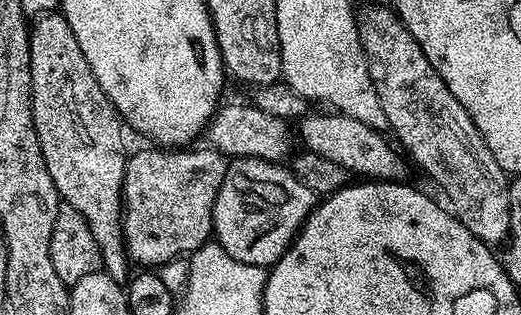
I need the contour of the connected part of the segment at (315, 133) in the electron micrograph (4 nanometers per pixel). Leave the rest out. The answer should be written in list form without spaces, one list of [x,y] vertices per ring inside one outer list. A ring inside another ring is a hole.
[[[310,112],[300,119],[301,142],[305,150],[335,160],[350,175],[360,176],[365,180],[399,182],[406,177],[402,151],[396,145],[389,146],[390,139],[380,130],[373,130],[363,120],[355,120],[346,114],[336,112]]]

